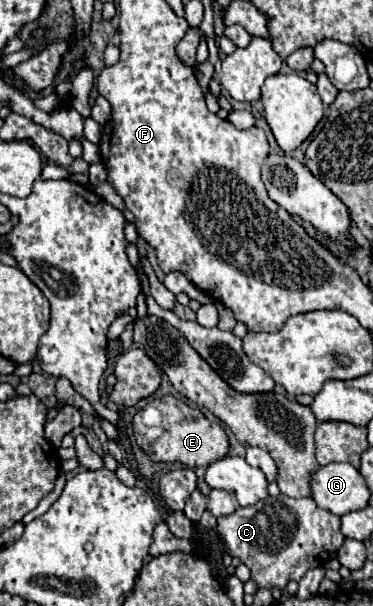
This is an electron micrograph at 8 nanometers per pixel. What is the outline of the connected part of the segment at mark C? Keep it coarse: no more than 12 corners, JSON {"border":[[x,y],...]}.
{"border":[[279,494],[219,516],[227,552],[283,590],[335,558],[339,516]]}

